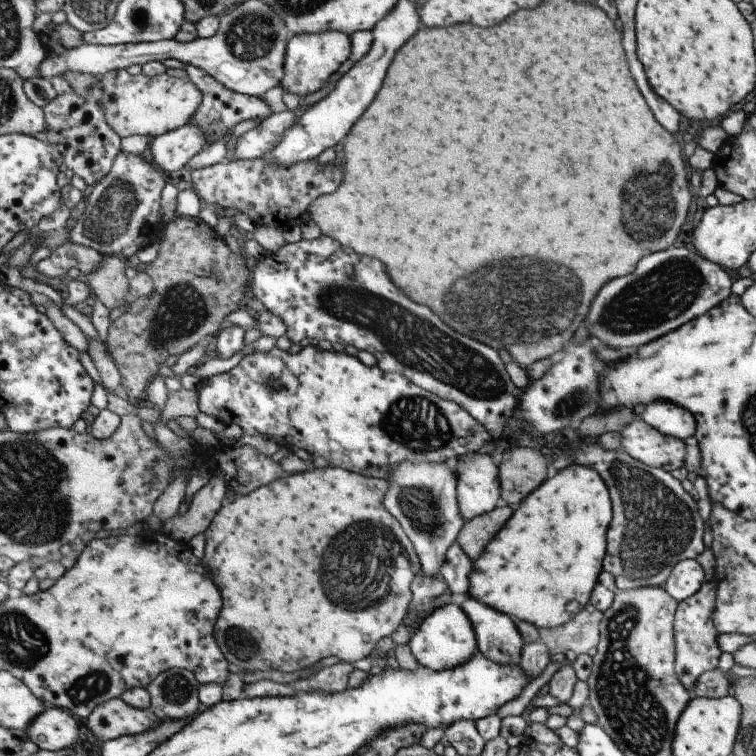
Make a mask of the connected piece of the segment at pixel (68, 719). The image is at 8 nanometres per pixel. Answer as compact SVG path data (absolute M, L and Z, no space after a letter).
M48 706L45 712L27 728L29 736L40 750L58 751L83 742L79 729L82 721L63 708Z

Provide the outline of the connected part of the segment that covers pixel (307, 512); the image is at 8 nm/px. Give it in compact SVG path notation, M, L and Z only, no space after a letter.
M328 467L287 474L286 477L257 488L251 494L235 498L230 504L221 508L204 533L206 549L203 558L209 576L213 578L213 582L217 582L217 586L221 586L221 594L225 598L225 606L215 626L215 635L229 662L245 671L278 670L291 673L308 669L327 656L337 657L344 662L363 660L375 650L379 640L392 637L405 621L405 614L409 613L409 606L413 601L413 582L421 574L421 568L420 555L417 554L411 538L405 533L401 522L385 507L387 492L389 492L389 481L383 476L365 477L345 468Z

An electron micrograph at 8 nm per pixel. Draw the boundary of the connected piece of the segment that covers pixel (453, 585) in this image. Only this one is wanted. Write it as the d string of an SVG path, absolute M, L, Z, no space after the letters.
M455 542L449 548L448 557L441 566L441 575L451 592L464 593L467 596L471 590L473 568L475 568L475 561L465 553L458 542Z

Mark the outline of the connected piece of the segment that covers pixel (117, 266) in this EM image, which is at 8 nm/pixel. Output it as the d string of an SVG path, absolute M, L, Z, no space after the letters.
M104 255L99 270L86 275L86 282L109 310L119 306L130 306L123 302L130 293L130 279L127 278L125 270L127 264L121 255Z

